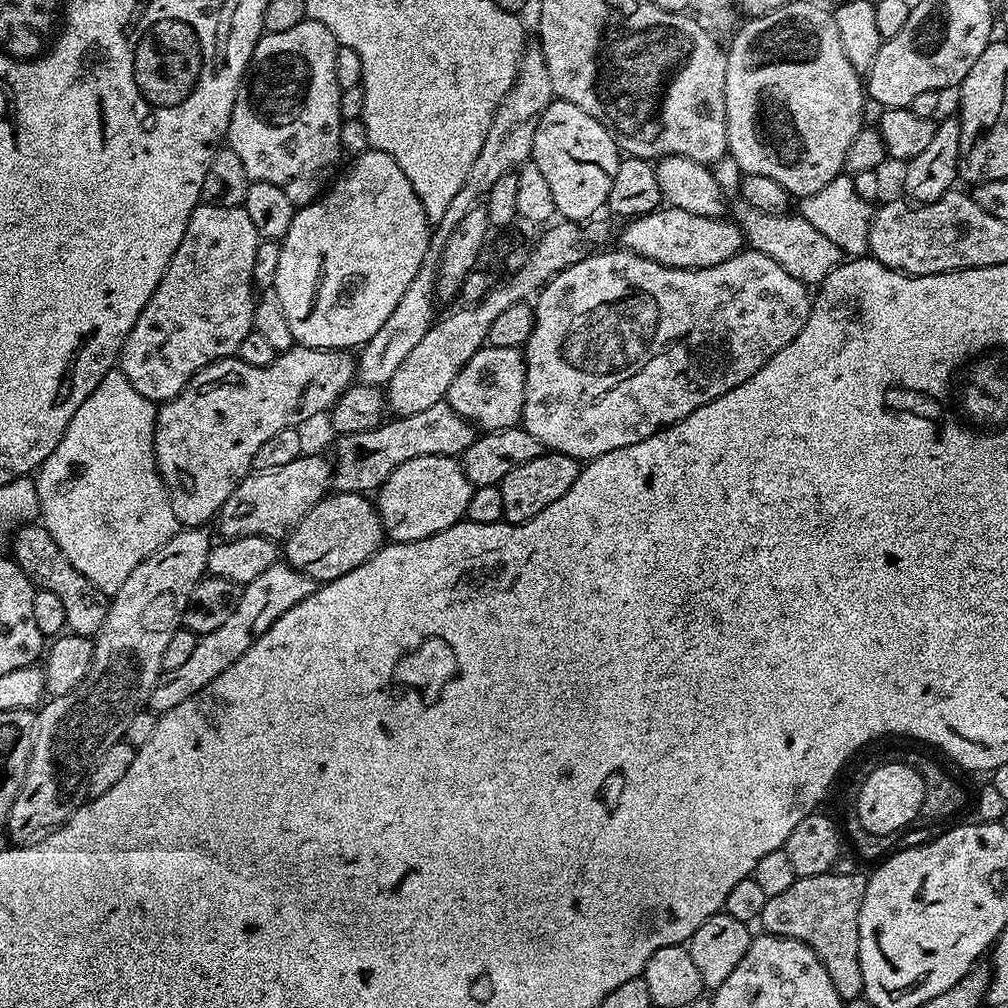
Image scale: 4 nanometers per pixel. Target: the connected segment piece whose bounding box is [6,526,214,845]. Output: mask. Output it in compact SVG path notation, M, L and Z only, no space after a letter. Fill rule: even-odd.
M201 526L176 531L161 548L150 554L150 558L130 570L130 578L126 578L126 582L122 582L122 586L110 598L106 618L94 637L92 661L86 678L82 678L82 682L78 682L70 694L51 697L39 709L26 778L8 815L6 835L13 845L33 844L49 836L85 804L89 799L88 779L98 758L102 758L110 746L125 739L131 719L149 703L152 691L156 689L156 680L164 671L162 654L170 638L174 638L177 628L181 627L184 611L196 584L206 576L208 555L214 543L214 537L208 530Z

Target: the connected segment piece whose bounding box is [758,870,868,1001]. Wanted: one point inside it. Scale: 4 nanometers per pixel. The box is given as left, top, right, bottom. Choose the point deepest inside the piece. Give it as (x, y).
(821, 911)

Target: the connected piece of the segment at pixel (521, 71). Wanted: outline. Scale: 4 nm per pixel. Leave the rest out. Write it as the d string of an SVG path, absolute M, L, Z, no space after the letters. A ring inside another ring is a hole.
M538 46L525 47L520 64L516 67L516 80L512 83L512 88L498 106L498 110L490 122L486 142L482 142L482 150L478 154L478 158L474 158L474 166L470 166L458 194L454 194L454 198L450 198L450 206L446 210L446 214L442 214L442 218L435 225L430 236L428 253L418 274L414 274L414 282L410 282L410 286L406 286L406 294L402 294L402 302L398 302L398 306L394 306L394 314L390 314L390 318L386 318L382 330L378 330L378 334L374 334L374 338L370 338L368 343L359 349L359 383L387 385L394 370L398 370L398 366L402 366L406 354L410 354L410 350L414 350L414 346L418 346L418 342L422 342L422 338L432 327L434 317L437 315L436 274L440 267L440 251L446 246L446 240L450 238L450 234L454 234L458 222L462 222L462 218L466 218L466 214L477 211L481 207L490 186L494 186L494 182L498 182L498 178L515 173L520 165L531 157L536 123L540 121L541 114L552 105L553 99L550 70L546 66L546 58L542 54L542 50Z

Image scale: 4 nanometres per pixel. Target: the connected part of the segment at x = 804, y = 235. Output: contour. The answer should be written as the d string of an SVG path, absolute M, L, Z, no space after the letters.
M737 199L735 223L739 224L740 231L744 233L747 247L753 252L766 254L766 258L774 258L790 278L798 278L798 282L809 286L823 285L838 265L842 263L842 254L826 234L821 234L806 218L799 214L762 214L762 210L754 210L744 200Z

